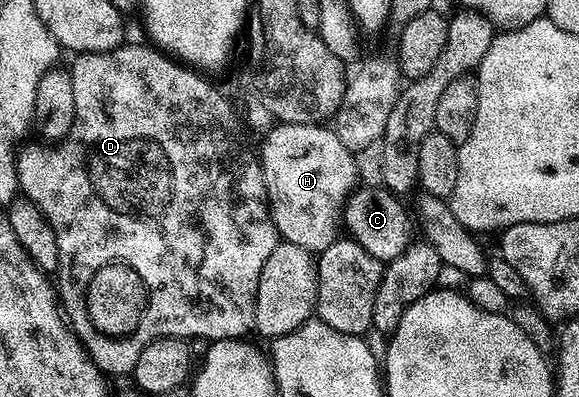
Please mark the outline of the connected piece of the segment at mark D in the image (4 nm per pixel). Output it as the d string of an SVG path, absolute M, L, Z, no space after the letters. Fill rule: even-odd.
M121 44L115 50L107 50L101 54L78 54L71 60L71 80L76 105L76 121L71 130L71 137L60 145L41 144L30 146L19 155L16 161L17 173L20 175L20 190L29 202L41 210L54 228L54 240L58 240L58 302L62 313L71 326L72 331L84 345L84 350L90 356L92 363L98 367L101 374L131 375L132 369L138 364L138 356L142 356L142 348L159 338L208 338L212 342L221 342L227 338L249 337L256 329L255 300L258 296L259 278L262 270L278 243L276 225L272 213L268 211L268 193L262 176L260 160L255 149L244 150L244 130L240 127L240 118L232 107L232 102L212 82L203 78L203 73L181 64L175 57L148 46L128 46ZM124 263L142 278L148 290L148 303L141 317L140 326L128 337L114 338L98 331L87 310L87 294L95 273L106 265Z

